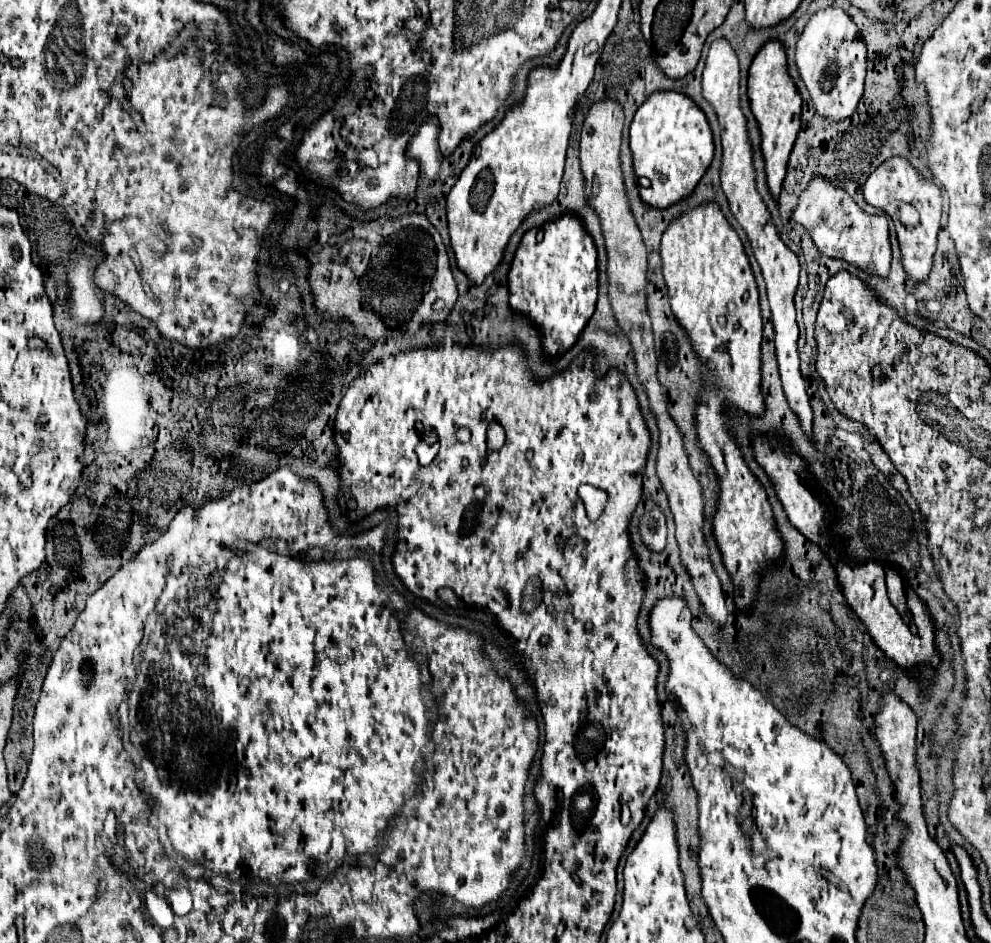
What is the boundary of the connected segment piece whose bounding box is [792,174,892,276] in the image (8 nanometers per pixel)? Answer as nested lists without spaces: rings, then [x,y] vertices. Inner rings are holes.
[[[814,176],[806,190],[798,198],[798,206],[792,216],[798,224],[802,224],[812,236],[816,248],[830,258],[842,258],[868,274],[888,276],[892,262],[888,220],[884,216],[866,214],[854,198],[846,194],[844,188],[832,184],[824,176]]]

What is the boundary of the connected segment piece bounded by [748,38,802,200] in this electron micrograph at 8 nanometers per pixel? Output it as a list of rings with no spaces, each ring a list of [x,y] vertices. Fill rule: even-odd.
[[[778,38],[768,40],[752,60],[750,76],[748,76],[748,98],[752,104],[752,112],[762,130],[762,152],[766,160],[766,176],[772,196],[778,200],[780,186],[786,174],[788,156],[796,142],[802,124],[802,96],[788,74],[786,48]]]

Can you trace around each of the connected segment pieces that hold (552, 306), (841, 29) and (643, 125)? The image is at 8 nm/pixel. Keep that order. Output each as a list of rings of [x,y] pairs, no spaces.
[[[564,212],[558,218],[552,218],[548,224],[544,224],[544,240],[538,242],[536,238],[538,228],[532,228],[524,234],[508,274],[508,288],[510,288],[510,308],[514,312],[526,314],[530,320],[536,322],[536,326],[544,334],[544,348],[546,354],[554,356],[558,352],[564,352],[574,344],[574,340],[580,336],[582,328],[586,326],[586,320],[594,314],[596,298],[598,298],[598,252],[594,238],[588,234],[584,220],[574,212]]]
[[[822,8],[810,16],[796,44],[796,66],[820,116],[838,122],[854,114],[864,96],[866,52],[866,44],[860,40],[860,30],[846,10]]]
[[[654,92],[648,96],[648,100],[636,110],[636,116],[630,126],[630,150],[634,156],[634,174],[650,178],[652,186],[640,190],[642,202],[650,206],[670,206],[682,198],[686,198],[694,186],[700,182],[708,166],[714,158],[714,136],[710,130],[710,124],[706,120],[706,114],[686,96],[680,92]]]

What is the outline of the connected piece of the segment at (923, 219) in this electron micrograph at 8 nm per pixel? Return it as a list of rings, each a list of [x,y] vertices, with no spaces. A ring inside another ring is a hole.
[[[890,158],[882,166],[878,166],[866,180],[862,194],[868,204],[880,206],[888,216],[892,216],[900,250],[904,256],[904,268],[908,274],[924,282],[928,278],[928,272],[932,268],[932,256],[936,252],[936,238],[940,232],[940,214],[942,214],[942,196],[936,184],[926,180],[906,158]],[[902,206],[910,206],[916,210],[918,218],[916,220],[904,220],[902,218]],[[900,208],[900,210],[898,210]]]

